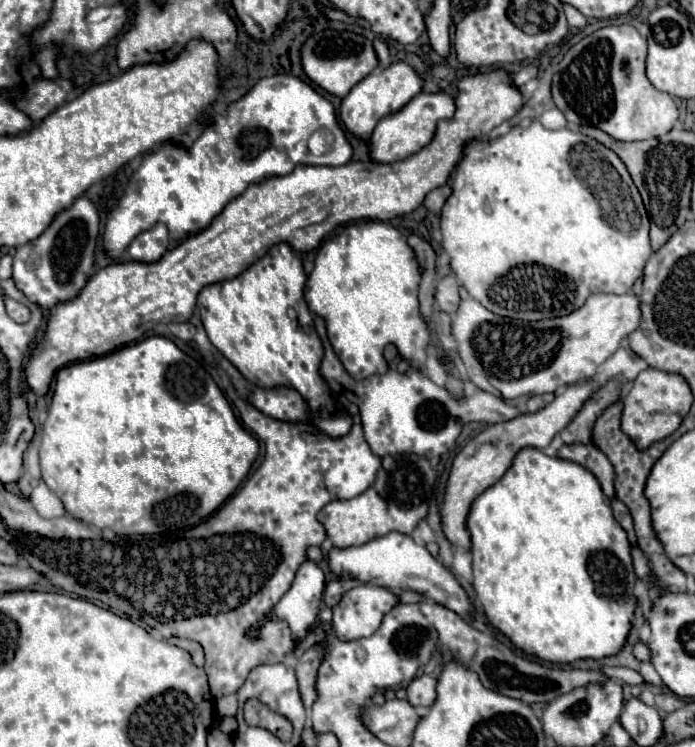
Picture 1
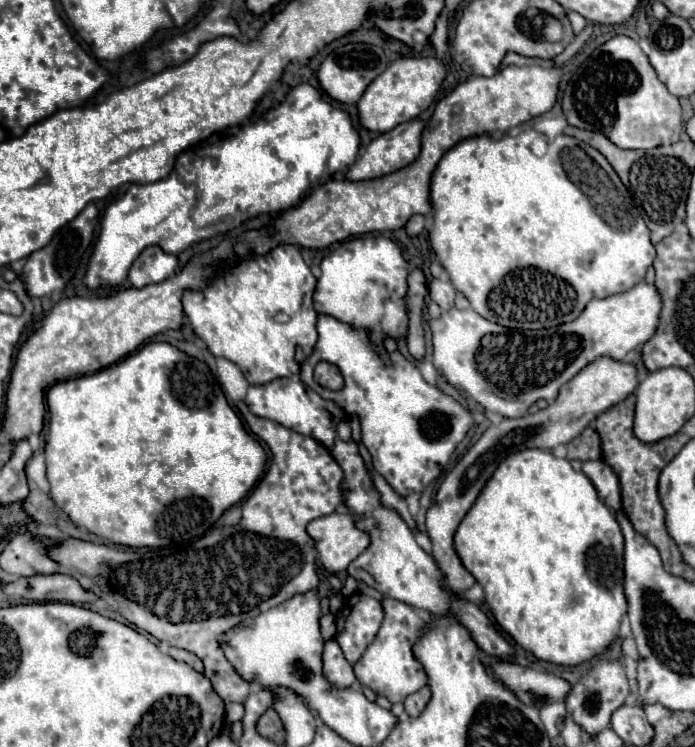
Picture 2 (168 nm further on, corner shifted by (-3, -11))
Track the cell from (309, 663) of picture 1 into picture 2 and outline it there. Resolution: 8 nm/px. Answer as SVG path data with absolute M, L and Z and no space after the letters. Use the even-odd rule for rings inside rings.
M328 640L324 648L324 676L338 688L356 686L352 664L344 658L336 640Z

